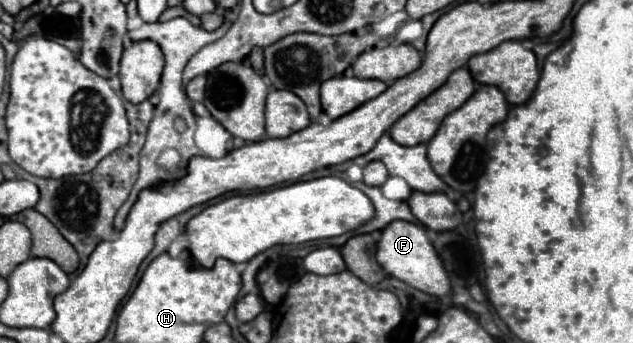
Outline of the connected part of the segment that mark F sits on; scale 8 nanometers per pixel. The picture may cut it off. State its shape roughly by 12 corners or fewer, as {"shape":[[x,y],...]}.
{"shape":[[391,222],[375,256],[387,274],[437,298],[451,282],[423,226]]}

